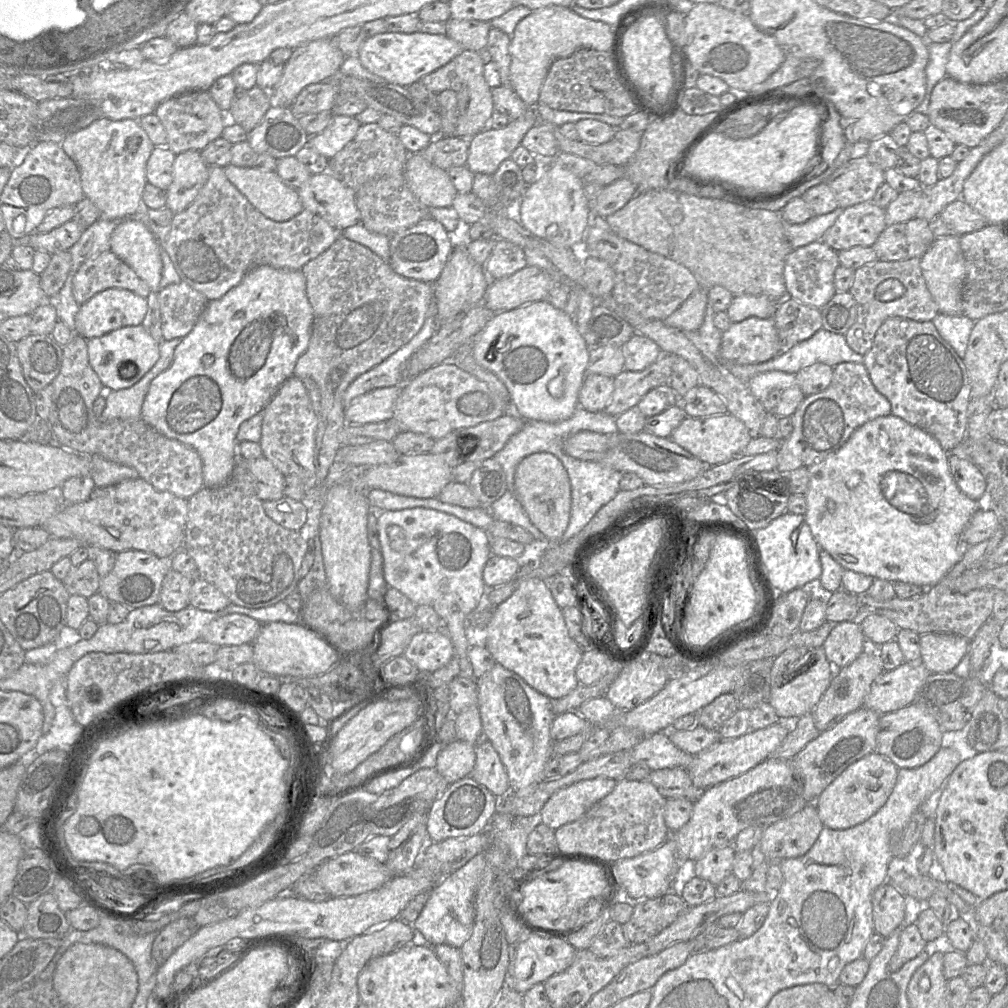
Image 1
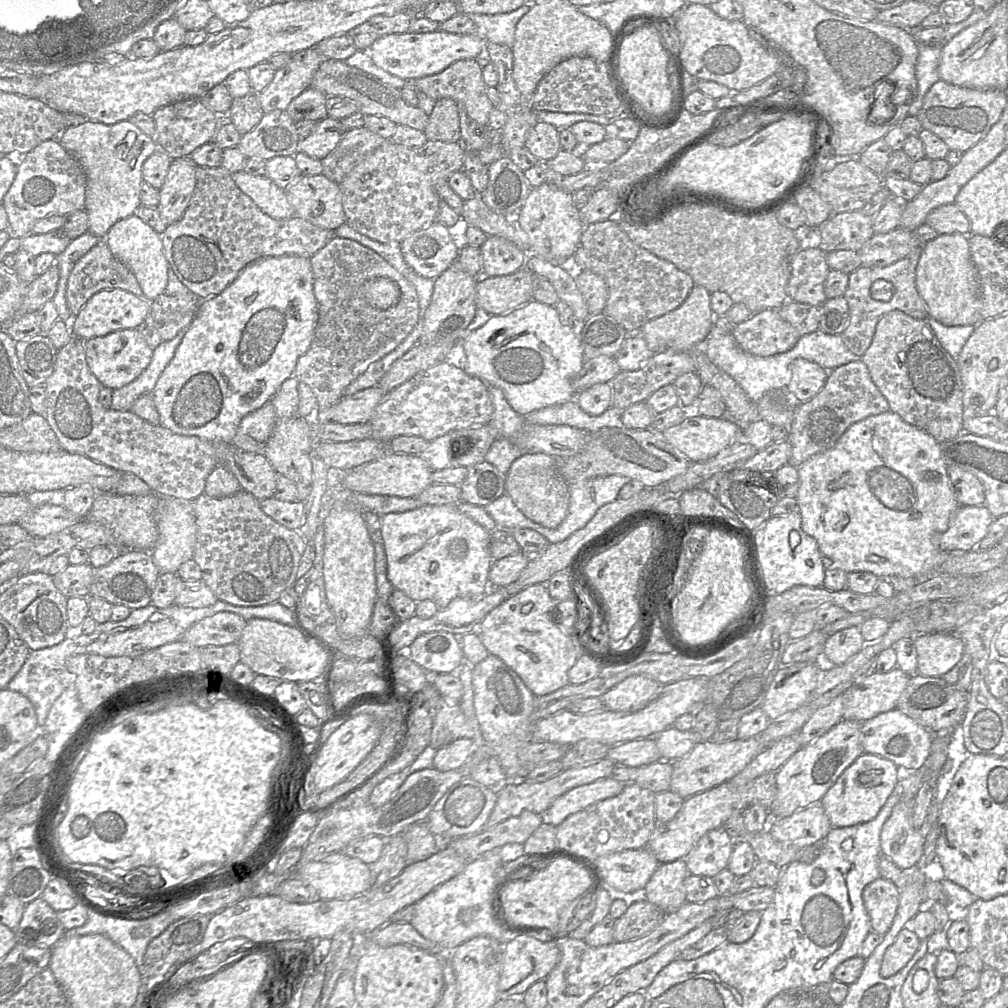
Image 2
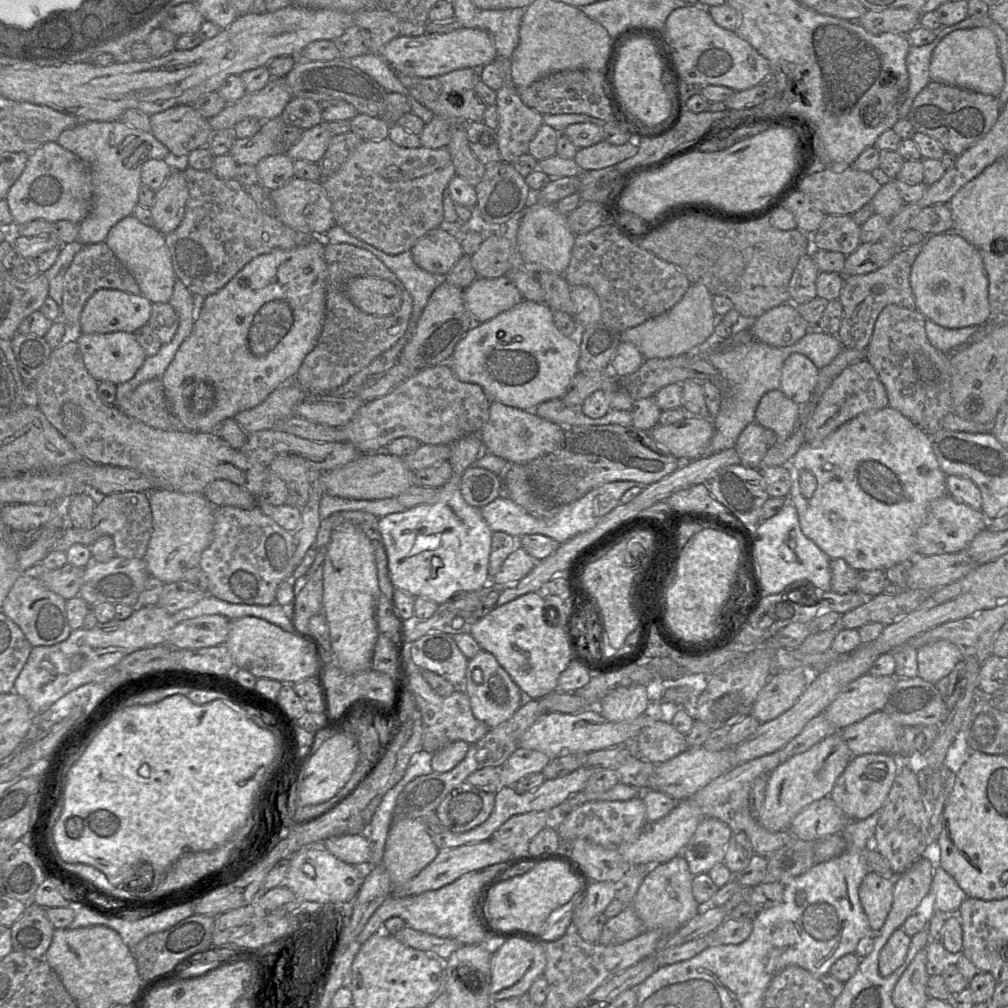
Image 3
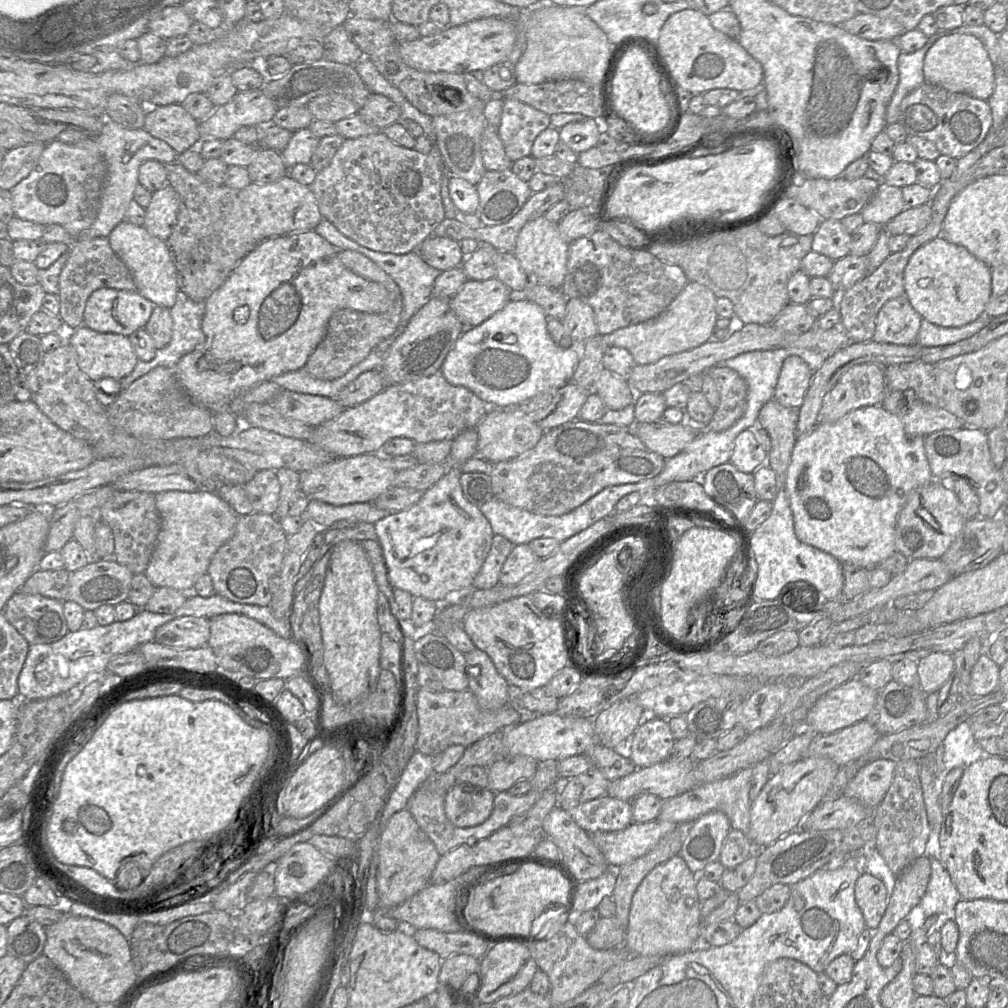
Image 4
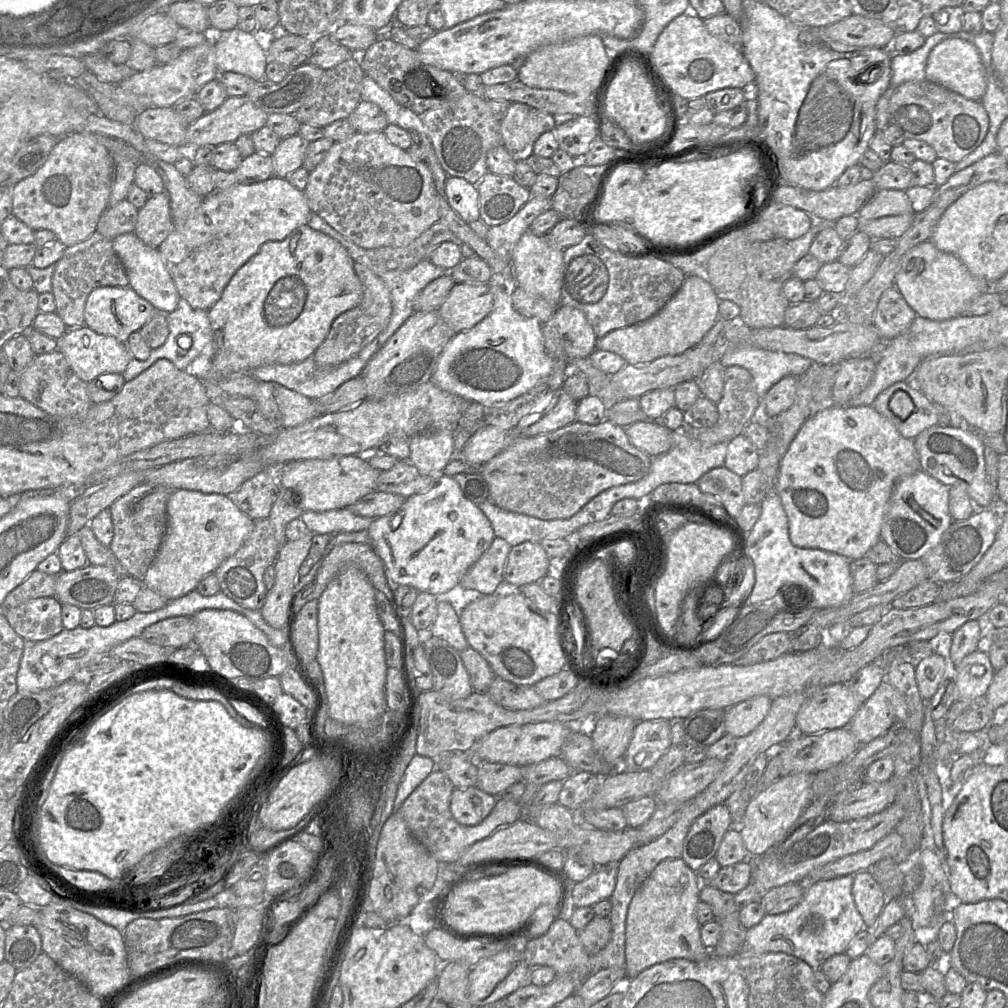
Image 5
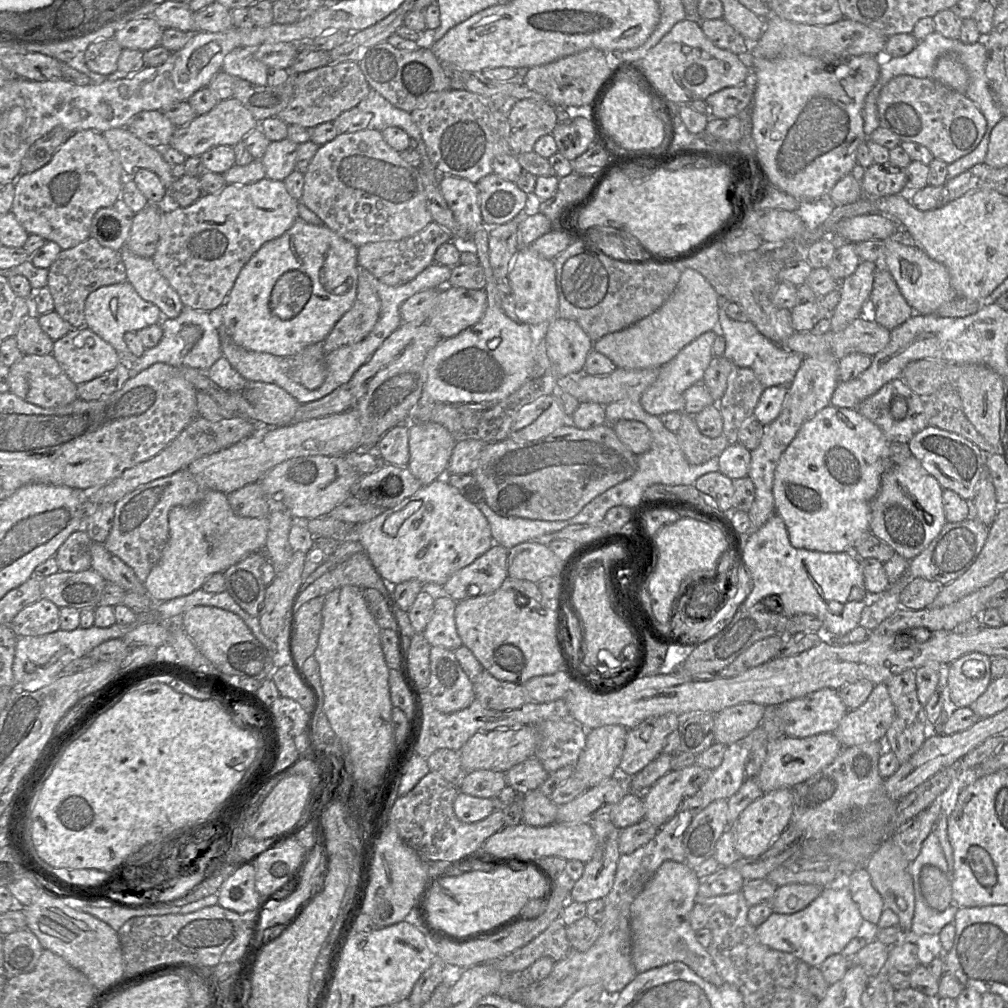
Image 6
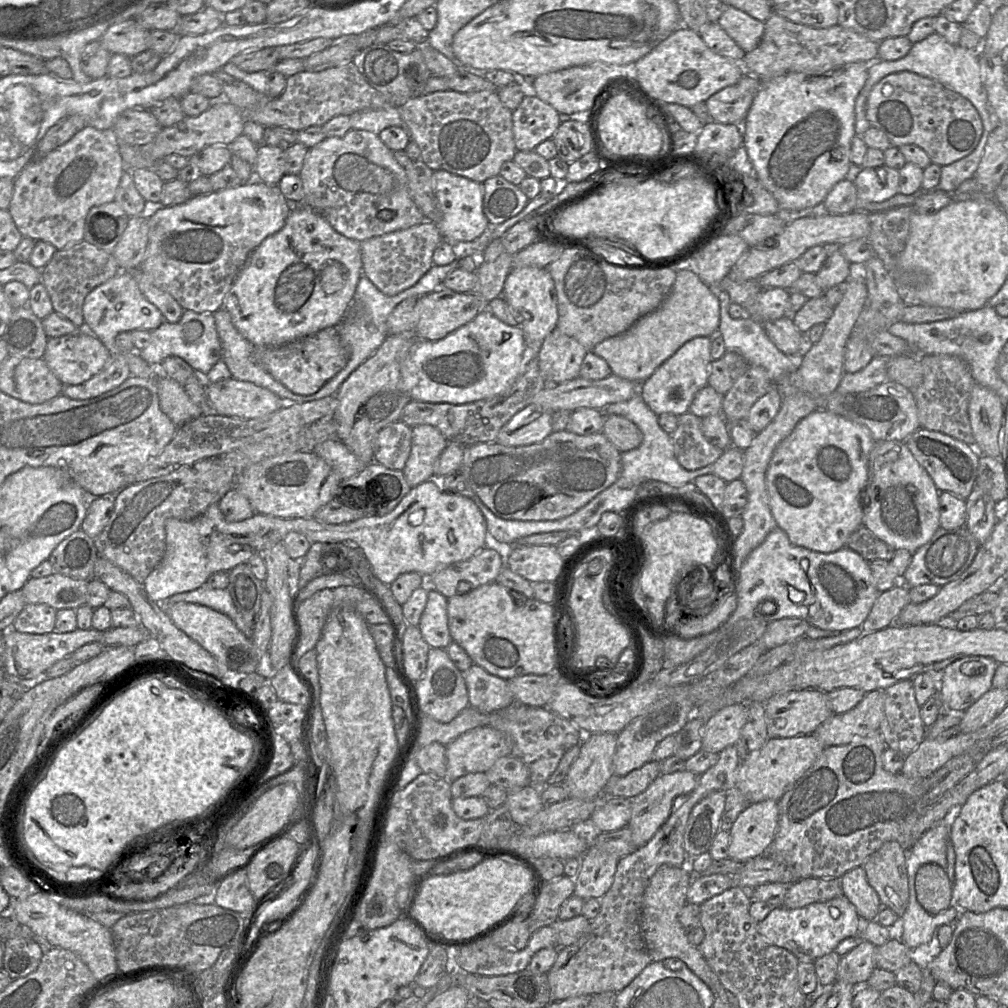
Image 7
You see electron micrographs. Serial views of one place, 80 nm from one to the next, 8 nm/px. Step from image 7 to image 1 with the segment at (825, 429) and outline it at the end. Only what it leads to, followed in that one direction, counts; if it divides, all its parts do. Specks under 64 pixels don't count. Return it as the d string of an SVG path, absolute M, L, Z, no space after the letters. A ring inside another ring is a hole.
M889 414L872 419L851 434L845 444L836 452L828 455L823 460L811 465L809 468L809 485L804 494L807 511L804 514L814 539L820 549L827 551L842 567L857 573L869 575L888 581L904 581L913 583L927 589L937 584L947 572L961 559L964 544L961 535L972 516L982 507L983 501L970 499L961 492L957 486L948 464L948 452L928 432L912 425L904 419Z

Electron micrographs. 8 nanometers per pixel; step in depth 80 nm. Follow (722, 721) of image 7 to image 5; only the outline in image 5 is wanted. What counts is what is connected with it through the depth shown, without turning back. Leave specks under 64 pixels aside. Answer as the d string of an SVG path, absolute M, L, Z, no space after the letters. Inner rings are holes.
M756 696L724 710L725 733L741 738L755 730L766 718L773 699Z

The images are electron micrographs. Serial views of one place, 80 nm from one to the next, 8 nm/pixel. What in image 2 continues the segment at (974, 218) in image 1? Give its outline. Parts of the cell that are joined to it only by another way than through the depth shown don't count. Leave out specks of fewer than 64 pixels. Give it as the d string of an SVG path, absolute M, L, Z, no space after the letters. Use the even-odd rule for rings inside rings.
M956 203L942 205L933 209L925 223L941 234L970 234L970 222Z

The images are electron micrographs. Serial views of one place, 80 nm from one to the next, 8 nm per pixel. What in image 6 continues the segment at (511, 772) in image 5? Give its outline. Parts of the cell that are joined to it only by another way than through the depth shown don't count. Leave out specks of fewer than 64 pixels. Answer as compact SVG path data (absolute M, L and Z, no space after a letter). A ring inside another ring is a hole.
M475 770L465 776L459 791L471 796L491 799L506 786L503 772Z

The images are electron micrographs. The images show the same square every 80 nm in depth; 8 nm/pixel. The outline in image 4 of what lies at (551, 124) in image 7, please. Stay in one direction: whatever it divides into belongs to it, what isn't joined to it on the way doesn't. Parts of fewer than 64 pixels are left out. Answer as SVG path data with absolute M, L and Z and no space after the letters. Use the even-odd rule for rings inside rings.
M503 98L498 135L514 162L530 156L536 137L550 126L550 115L514 98Z

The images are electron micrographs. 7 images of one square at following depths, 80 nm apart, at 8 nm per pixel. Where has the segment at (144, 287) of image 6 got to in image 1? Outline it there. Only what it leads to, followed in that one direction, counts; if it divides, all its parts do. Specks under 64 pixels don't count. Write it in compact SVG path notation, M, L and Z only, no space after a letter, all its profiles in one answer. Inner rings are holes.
M132 218L121 220L110 238L110 251L130 266L149 286L151 291L160 290L163 264L160 255L161 245L148 226Z

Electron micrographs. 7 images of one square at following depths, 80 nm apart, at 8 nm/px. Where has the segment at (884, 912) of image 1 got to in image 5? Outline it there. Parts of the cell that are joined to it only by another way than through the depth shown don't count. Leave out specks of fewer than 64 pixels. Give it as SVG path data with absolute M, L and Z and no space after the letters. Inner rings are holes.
M867 870L853 875L852 896L867 928L874 927L885 904L882 887Z

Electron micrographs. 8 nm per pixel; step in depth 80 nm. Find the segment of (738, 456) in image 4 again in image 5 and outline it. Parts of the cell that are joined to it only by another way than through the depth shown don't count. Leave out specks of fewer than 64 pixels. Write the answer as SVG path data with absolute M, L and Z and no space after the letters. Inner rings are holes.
M743 434L728 443L724 466L743 477L757 469L760 450Z

